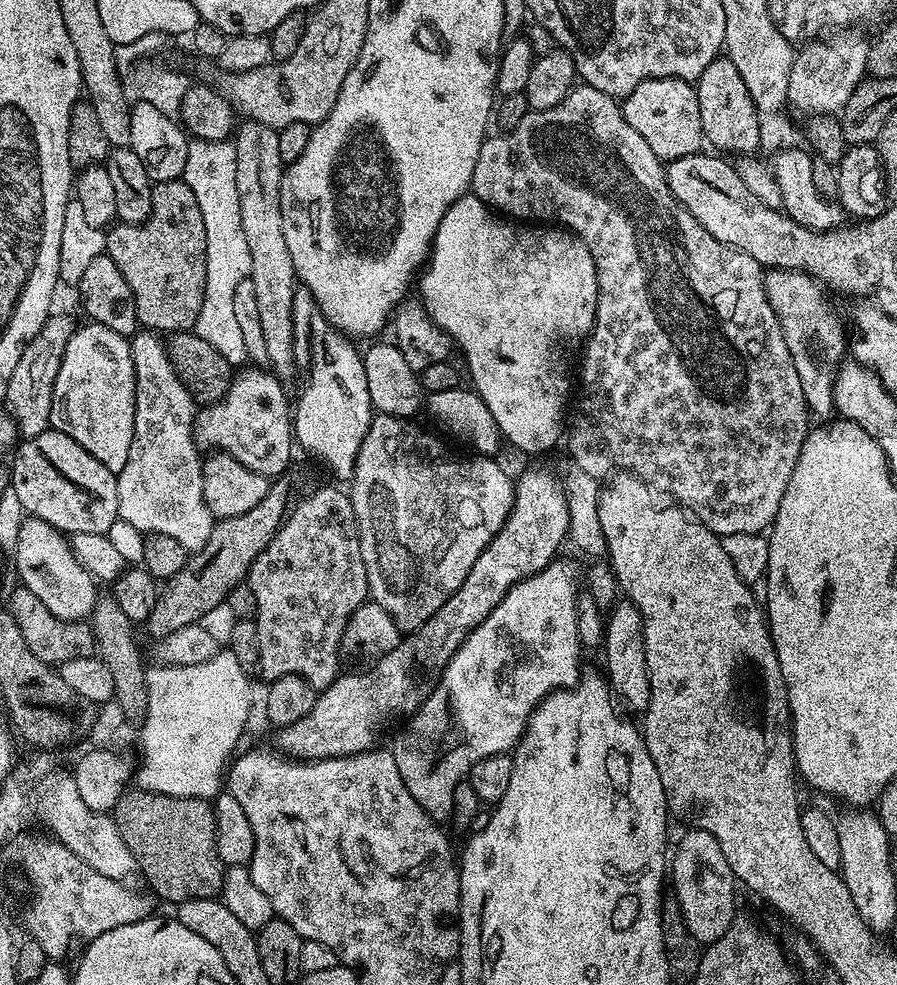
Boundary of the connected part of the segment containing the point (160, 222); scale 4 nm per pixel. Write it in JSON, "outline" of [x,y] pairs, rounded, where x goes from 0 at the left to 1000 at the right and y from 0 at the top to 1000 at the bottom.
{"outline":[[[204,182],[181,183],[169,193],[169,216],[159,227],[126,226],[118,236],[118,258],[136,274],[136,282],[145,290],[149,298],[149,315],[152,316],[152,327],[157,334],[168,335],[175,339],[191,339],[193,337],[207,337],[219,332],[221,315],[225,315],[225,303],[230,294],[230,229],[225,229],[225,213],[221,213],[221,201],[216,201],[216,193],[205,187]]]}

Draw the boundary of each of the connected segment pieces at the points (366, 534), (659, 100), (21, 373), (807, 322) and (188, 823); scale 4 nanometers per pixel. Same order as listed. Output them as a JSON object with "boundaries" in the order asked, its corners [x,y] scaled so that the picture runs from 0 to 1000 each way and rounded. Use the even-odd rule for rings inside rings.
{"boundaries":[[[[416,421],[412,432],[408,437],[408,445],[399,457],[399,465],[390,488],[395,526],[397,527],[397,536],[401,540],[404,571],[408,575],[410,604],[418,612],[426,615],[426,619],[430,619],[437,624],[439,631],[450,644],[463,642],[465,638],[474,634],[478,626],[488,619],[488,615],[493,615],[493,611],[497,607],[502,607],[502,603],[506,603],[506,599],[511,599],[511,595],[515,595],[515,591],[520,587],[520,583],[524,583],[524,575],[528,575],[533,562],[537,562],[537,558],[542,558],[542,554],[548,549],[551,542],[555,542],[555,538],[564,530],[571,517],[573,503],[572,484],[564,478],[561,470],[556,471],[556,466],[534,461],[507,463],[488,444],[472,439],[466,431],[459,429],[464,428],[445,422]]],[[[738,79],[716,83],[711,87],[707,87],[702,96],[695,98],[693,113],[698,124],[702,124],[702,128],[707,128],[707,132],[711,132],[711,136],[716,136],[716,140],[720,140],[720,148],[725,148],[725,152],[729,152],[729,156],[738,164],[777,157],[781,153],[780,146],[786,145],[776,91],[768,82]]],[[[55,320],[47,335],[31,349],[27,350],[25,363],[20,363],[20,372],[16,372],[16,380],[9,385],[9,395],[3,405],[9,408],[13,423],[18,426],[18,435],[23,444],[41,443],[55,438],[56,408],[58,393],[62,387],[65,376],[69,372],[69,359],[74,355],[74,347],[80,341],[82,328],[76,321]]],[[[867,272],[864,274],[856,274],[852,276],[852,293],[854,294],[854,303],[858,307],[858,311],[863,315],[863,319],[867,323],[867,331],[872,331],[872,343],[876,343],[876,355],[881,355],[881,363],[885,365],[885,376],[890,378],[890,388],[894,388],[894,400],[896,401],[896,409],[901,412],[901,417],[906,423],[919,422],[914,424],[923,424],[930,418],[930,396],[932,395],[932,379],[934,373],[938,371],[941,357],[943,359],[943,349],[941,353],[941,339],[936,333],[933,323],[928,320],[925,312],[921,311],[921,305],[912,292],[911,285],[906,281],[901,280],[897,276],[891,275],[885,272]]],[[[152,798],[135,805],[123,827],[129,834],[132,847],[136,847],[136,855],[140,855],[149,871],[155,888],[161,888],[162,895],[166,897],[164,901],[175,911],[178,909],[181,913],[188,914],[192,920],[216,912],[234,914],[244,911],[252,878],[243,867],[241,826],[233,813],[219,812],[214,808],[186,808]]]]}

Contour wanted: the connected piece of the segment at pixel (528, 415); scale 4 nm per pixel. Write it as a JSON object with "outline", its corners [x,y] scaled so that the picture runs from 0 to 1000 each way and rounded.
{"outline":[[[518,197],[504,206],[502,213],[497,213],[493,221],[486,235],[479,268],[491,272],[491,284],[484,285],[473,296],[474,303],[477,304],[475,314],[482,326],[503,342],[507,352],[509,354],[513,352],[517,356],[517,365],[522,369],[523,380],[526,381],[525,393],[535,401],[537,408],[542,408],[546,420],[551,420],[551,428],[557,434],[559,444],[565,450],[567,447],[580,459],[613,458],[623,447],[625,450],[627,440],[631,435],[631,430],[628,430],[629,413],[633,410],[633,397],[638,394],[638,386],[633,383],[633,353],[644,352],[645,354],[664,327],[664,304],[669,297],[669,291],[664,285],[662,264],[653,246],[649,246],[645,240],[624,229],[581,229],[570,222],[559,221],[532,199]]]}

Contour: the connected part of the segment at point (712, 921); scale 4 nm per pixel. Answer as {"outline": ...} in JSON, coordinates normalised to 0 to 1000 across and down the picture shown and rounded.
{"outline":[[[771,841],[755,857],[753,854],[747,869],[747,902],[754,905],[751,913],[760,924],[769,948],[783,960],[795,958],[797,954],[805,952],[816,935],[822,933],[823,894],[816,888],[809,871],[805,871],[800,855],[795,849],[787,847],[787,843]]]}

